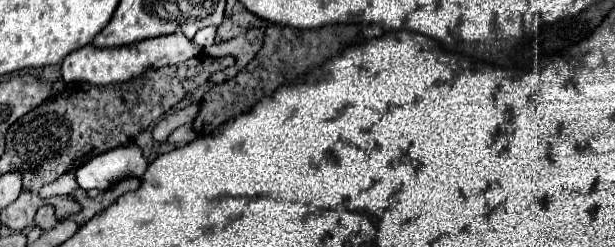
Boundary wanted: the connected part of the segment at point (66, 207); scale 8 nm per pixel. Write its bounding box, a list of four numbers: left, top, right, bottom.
[51,197,81,219]

